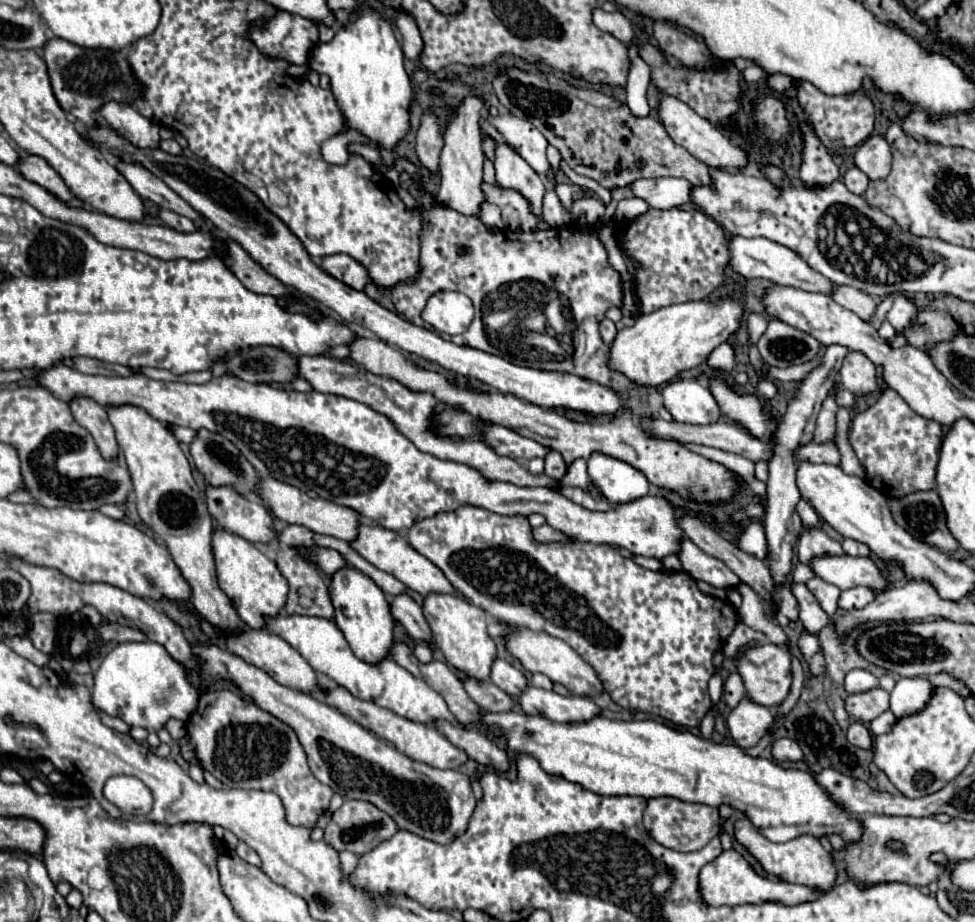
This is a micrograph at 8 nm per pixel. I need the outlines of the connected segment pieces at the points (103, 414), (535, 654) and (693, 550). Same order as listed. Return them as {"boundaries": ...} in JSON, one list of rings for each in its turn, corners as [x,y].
{"boundaries":[[[[75,398],[69,406],[71,406],[75,420],[83,428],[87,428],[91,432],[91,436],[95,438],[95,444],[97,444],[101,456],[107,460],[117,460],[119,444],[115,440],[115,430],[109,422],[107,410],[101,404],[93,402],[91,398]]],[[[515,626],[515,632],[507,636],[507,646],[511,654],[523,664],[525,670],[529,670],[531,674],[541,672],[549,676],[555,684],[563,684],[573,696],[599,696],[603,692],[603,682],[599,680],[597,672],[569,644],[561,642],[559,638]]],[[[689,538],[681,542],[679,560],[687,574],[691,574],[695,580],[703,580],[711,584],[713,588],[731,590],[741,582],[723,562],[717,562],[717,558],[709,558],[709,554],[697,550],[697,546],[693,546]]]]}

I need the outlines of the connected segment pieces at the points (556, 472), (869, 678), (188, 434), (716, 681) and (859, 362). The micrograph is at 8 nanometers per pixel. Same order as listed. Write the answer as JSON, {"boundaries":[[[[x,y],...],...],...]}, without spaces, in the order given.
{"boundaries":[[[[551,450],[547,456],[545,456],[545,474],[549,476],[563,476],[567,472],[567,464],[563,460],[563,456],[555,450]]],[[[851,670],[843,682],[849,694],[861,694],[879,686],[879,680],[869,670]]],[[[171,426],[171,428],[173,428],[175,438],[177,438],[179,442],[185,442],[185,444],[193,442],[193,440],[195,440],[195,436],[197,436],[197,430],[193,432],[191,428],[179,428],[179,426]]],[[[720,673],[714,674],[708,682],[708,692],[709,692],[711,701],[715,706],[716,716],[719,715],[719,713],[718,713],[719,710],[718,710],[717,704],[719,703],[719,700],[723,693],[723,685],[724,685],[724,682],[723,682],[723,679],[722,679]]],[[[849,350],[843,358],[843,366],[839,370],[841,384],[853,394],[871,394],[877,388],[875,364],[861,352]]]]}

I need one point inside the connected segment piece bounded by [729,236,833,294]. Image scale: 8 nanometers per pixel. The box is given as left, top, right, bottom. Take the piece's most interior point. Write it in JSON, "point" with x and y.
{"point":[751,257]}

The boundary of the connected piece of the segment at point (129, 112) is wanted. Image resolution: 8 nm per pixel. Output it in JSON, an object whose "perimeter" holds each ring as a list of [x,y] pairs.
{"perimeter":[[[109,102],[101,108],[101,118],[125,140],[129,140],[137,148],[159,148],[159,126],[141,116],[133,106],[121,106],[117,102]]]}

